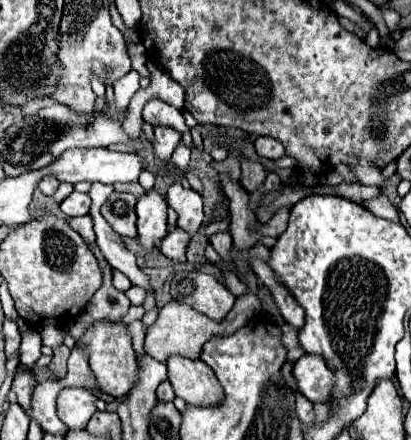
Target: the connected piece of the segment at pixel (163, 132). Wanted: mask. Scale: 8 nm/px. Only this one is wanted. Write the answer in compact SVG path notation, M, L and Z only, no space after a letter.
M155 127L155 139L153 139L153 151L155 157L161 161L169 161L171 153L175 151L177 143L181 139L181 133L175 131L173 127Z

